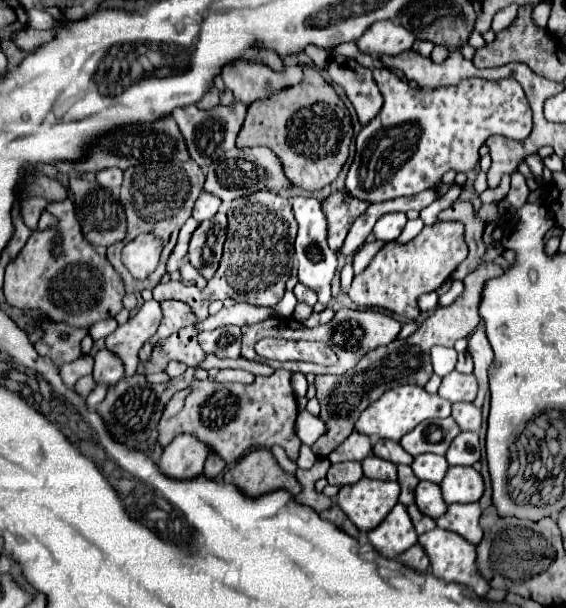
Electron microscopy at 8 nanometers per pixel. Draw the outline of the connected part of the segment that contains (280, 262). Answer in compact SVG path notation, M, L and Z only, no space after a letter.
M267 190L261 194L251 194L249 198L239 200L233 212L229 212L229 228L223 258L217 272L207 282L205 290L199 290L195 285L185 285L171 280L167 284L157 284L153 288L153 298L155 300L175 298L189 304L193 314L197 316L197 322L209 316L209 302L215 300L233 298L237 302L275 306L283 298L285 284L291 276L295 234L297 234L297 220L285 196L277 196Z

